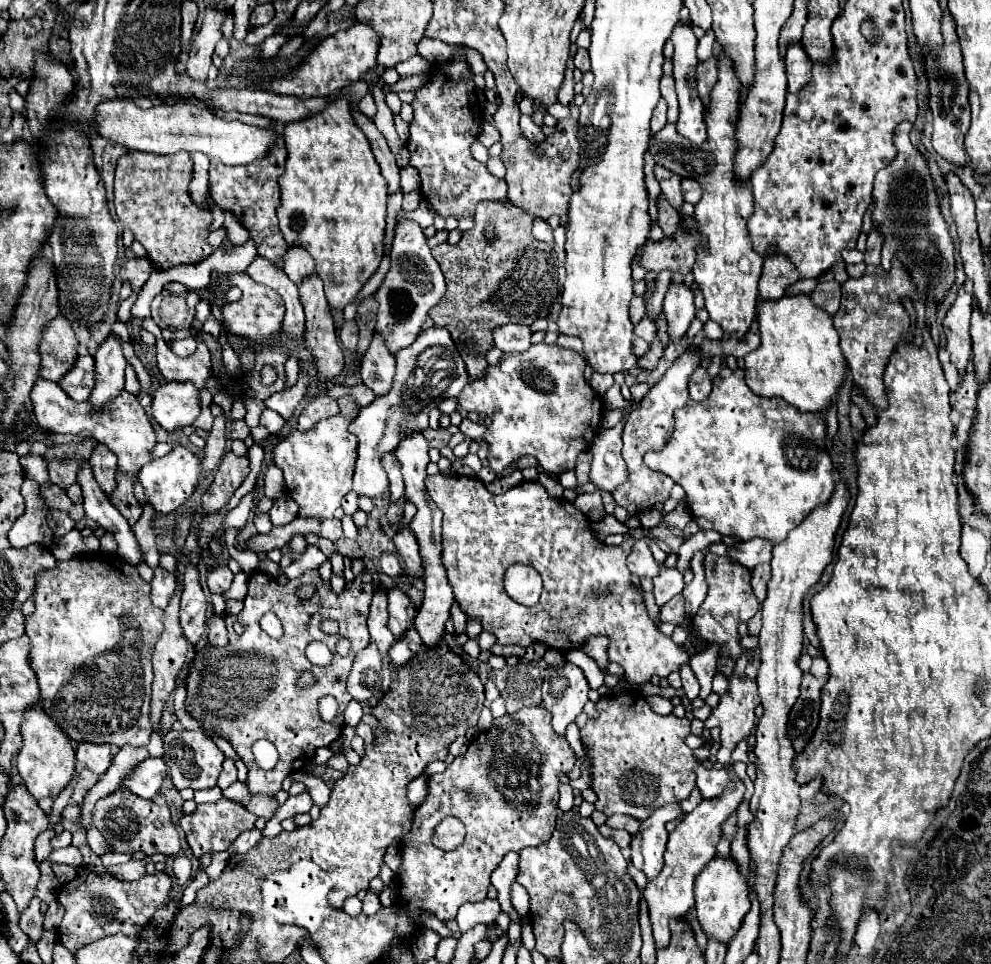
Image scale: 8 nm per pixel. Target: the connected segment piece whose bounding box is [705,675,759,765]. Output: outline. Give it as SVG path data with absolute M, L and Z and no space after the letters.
M733 675L729 679L729 693L721 697L721 703L711 711L709 719L705 721L707 729L717 727L721 731L721 749L717 751L717 761L721 765L731 765L731 753L735 751L737 743L743 739L749 739L753 727L755 727L755 707L759 705L759 693L757 693L757 683L749 677L739 679Z

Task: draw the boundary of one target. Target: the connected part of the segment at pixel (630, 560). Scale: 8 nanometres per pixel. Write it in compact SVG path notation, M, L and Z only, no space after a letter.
M643 539L635 541L633 551L627 557L627 565L629 565L629 571L637 577L653 579L653 577L659 575L659 563L653 559L653 555L649 551L649 545Z

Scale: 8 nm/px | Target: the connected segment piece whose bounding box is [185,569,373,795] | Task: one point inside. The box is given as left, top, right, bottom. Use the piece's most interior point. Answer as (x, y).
(222, 683)

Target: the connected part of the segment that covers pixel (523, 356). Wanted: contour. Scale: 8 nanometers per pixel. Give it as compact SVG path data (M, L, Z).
M539 343L531 345L525 353L505 353L499 363L488 366L481 381L465 385L465 389L457 397L459 407L465 411L485 413L491 419L489 431L483 435L483 439L489 443L489 465L495 473L503 473L505 467L521 455L537 457L541 467L547 473L555 475L575 467L577 455L591 447L603 413L603 403L599 395L583 379L585 365L585 359L577 351L563 349L559 345Z

